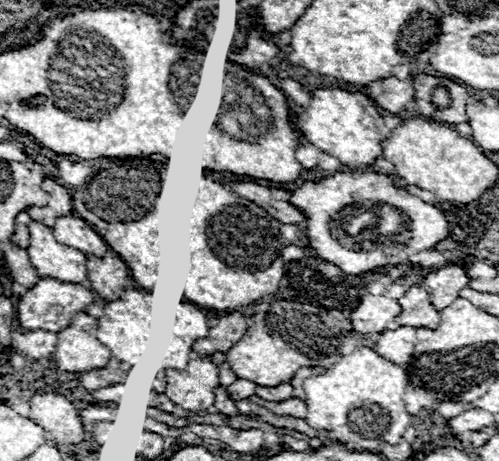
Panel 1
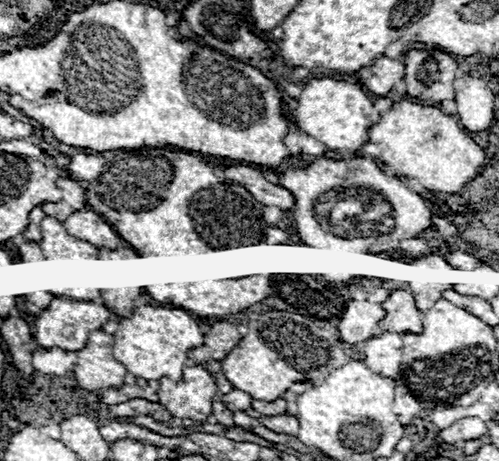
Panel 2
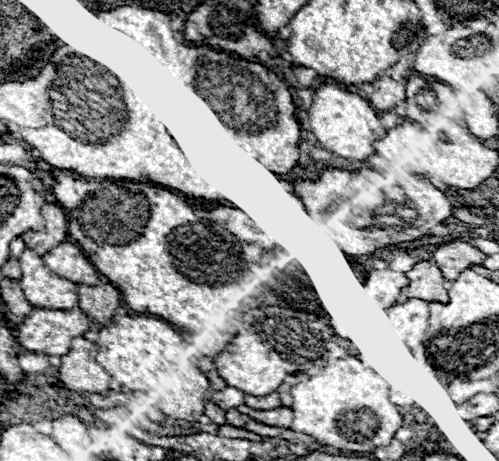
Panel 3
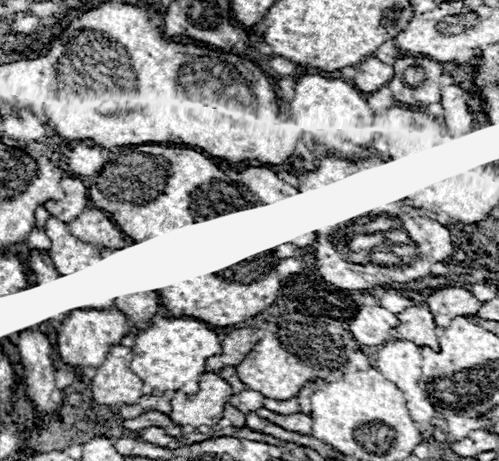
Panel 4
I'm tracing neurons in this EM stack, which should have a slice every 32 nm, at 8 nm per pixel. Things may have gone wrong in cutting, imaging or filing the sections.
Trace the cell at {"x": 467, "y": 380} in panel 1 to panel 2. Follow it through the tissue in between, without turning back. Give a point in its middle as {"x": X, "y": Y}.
{"x": 449, "y": 365}

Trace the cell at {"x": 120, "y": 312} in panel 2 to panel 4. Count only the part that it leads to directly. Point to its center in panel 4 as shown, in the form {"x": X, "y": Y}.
{"x": 139, "y": 304}

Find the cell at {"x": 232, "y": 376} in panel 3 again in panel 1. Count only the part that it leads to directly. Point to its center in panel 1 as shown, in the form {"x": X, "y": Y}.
{"x": 259, "y": 357}

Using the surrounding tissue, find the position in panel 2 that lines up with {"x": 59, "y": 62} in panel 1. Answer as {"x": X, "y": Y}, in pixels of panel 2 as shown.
{"x": 69, "y": 53}

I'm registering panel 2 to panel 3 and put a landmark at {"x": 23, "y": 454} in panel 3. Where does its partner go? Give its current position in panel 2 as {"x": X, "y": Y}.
{"x": 33, "y": 460}

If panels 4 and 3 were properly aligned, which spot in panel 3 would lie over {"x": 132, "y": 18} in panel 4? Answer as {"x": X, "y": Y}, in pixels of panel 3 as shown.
{"x": 151, "y": 24}

